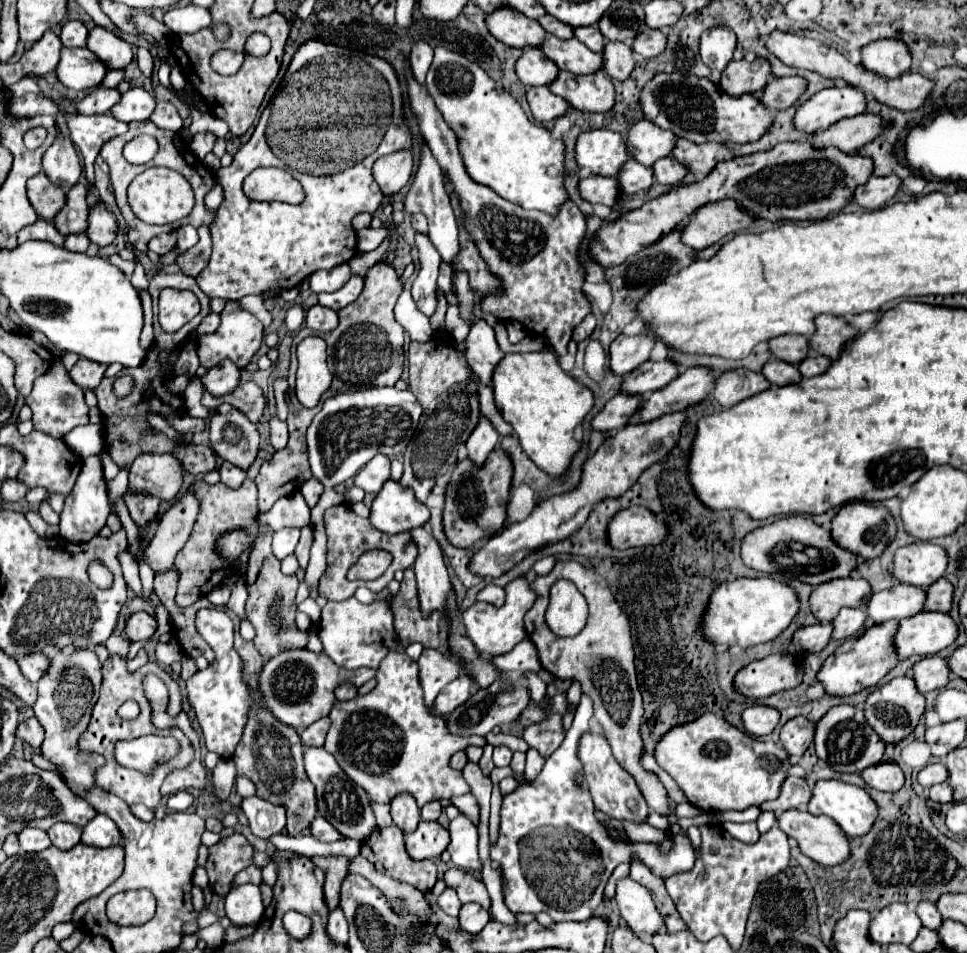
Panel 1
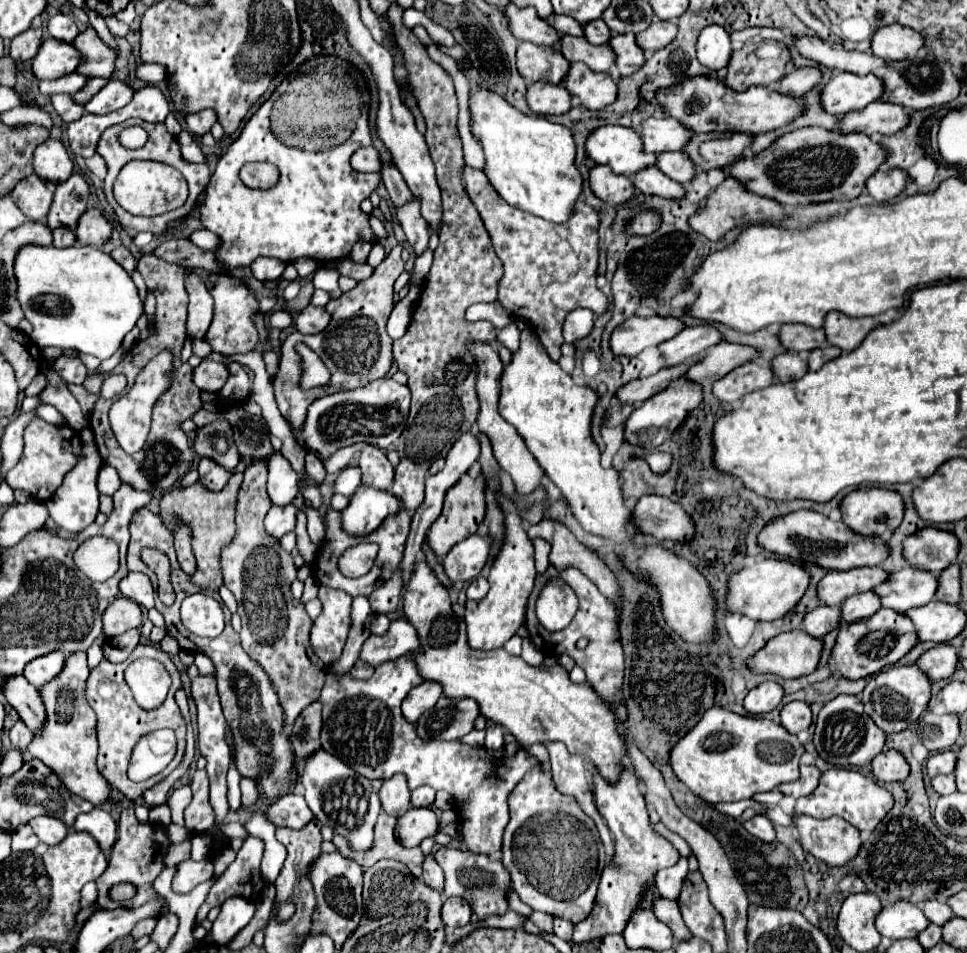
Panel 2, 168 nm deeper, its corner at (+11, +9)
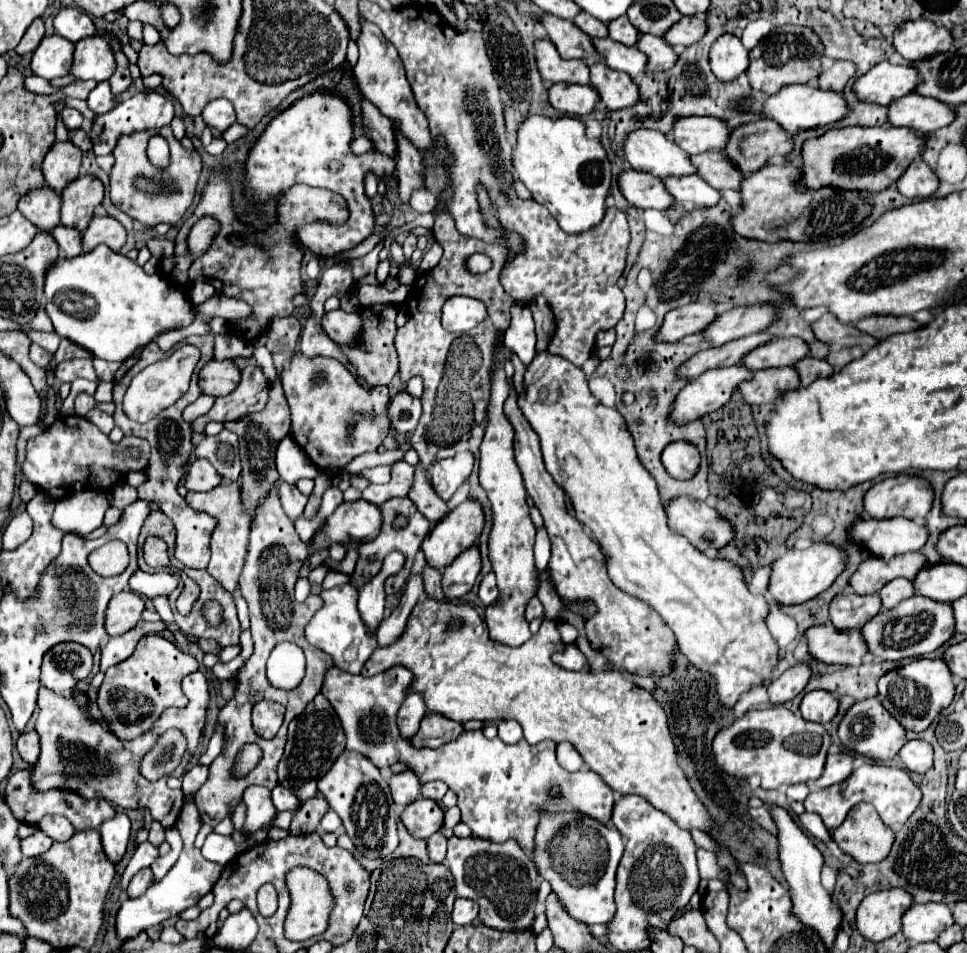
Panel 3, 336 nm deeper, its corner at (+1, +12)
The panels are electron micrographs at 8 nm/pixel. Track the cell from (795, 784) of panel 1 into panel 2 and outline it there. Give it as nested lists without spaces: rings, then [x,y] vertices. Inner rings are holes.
[[[801,765],[799,767],[799,779],[793,783],[783,783],[781,787],[777,787],[783,795],[789,795],[793,799],[799,799],[803,795],[809,795],[817,783],[819,783],[819,775],[821,771],[817,771],[815,765]]]

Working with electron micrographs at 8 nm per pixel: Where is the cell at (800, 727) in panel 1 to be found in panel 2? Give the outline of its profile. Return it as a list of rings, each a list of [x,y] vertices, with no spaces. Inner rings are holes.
[[[803,701],[787,703],[781,709],[781,725],[793,735],[799,735],[801,731],[809,729],[809,725],[811,725],[811,709],[809,709],[809,705],[803,703]]]

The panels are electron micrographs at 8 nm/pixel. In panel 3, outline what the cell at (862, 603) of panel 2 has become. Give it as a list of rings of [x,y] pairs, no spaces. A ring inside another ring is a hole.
[[[895,578],[895,580],[891,580],[889,584],[885,584],[879,590],[879,596],[881,596],[881,602],[883,602],[883,610],[891,610],[901,600],[911,598],[913,594],[915,594],[915,588],[913,588],[911,580],[907,580],[907,578]]]

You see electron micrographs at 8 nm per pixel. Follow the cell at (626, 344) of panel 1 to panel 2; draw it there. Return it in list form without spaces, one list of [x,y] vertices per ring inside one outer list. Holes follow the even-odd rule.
[[[631,317],[615,331],[611,333],[609,347],[615,355],[619,357],[635,357],[647,347],[657,347],[659,343],[675,337],[683,329],[683,323],[679,319],[671,317],[649,317],[649,319],[639,319]]]

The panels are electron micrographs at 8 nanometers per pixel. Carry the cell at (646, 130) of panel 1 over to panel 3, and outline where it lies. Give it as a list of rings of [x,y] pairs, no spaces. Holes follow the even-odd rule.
[[[689,116],[675,122],[671,136],[687,154],[701,154],[707,150],[725,150],[731,128],[715,116]]]

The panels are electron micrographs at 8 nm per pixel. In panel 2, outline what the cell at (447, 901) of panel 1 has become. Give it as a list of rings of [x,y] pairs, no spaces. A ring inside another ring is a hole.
[[[427,855],[425,857],[425,863],[423,863],[423,883],[435,891],[443,891],[443,885],[445,885],[445,877],[443,877],[443,871],[441,867],[435,863],[433,855]]]

